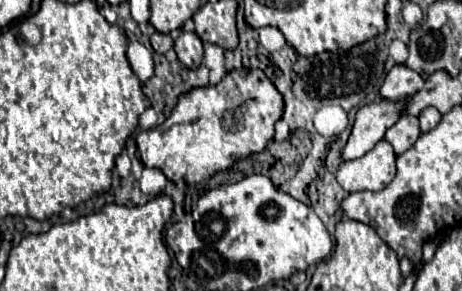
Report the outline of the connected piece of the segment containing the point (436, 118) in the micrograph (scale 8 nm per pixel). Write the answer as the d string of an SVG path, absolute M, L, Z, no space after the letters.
M428 107L428 109L424 109L424 111L420 113L418 119L420 119L420 129L422 129L422 133L426 133L426 131L434 129L434 127L440 123L442 115L440 115L440 111L438 111L436 107Z

